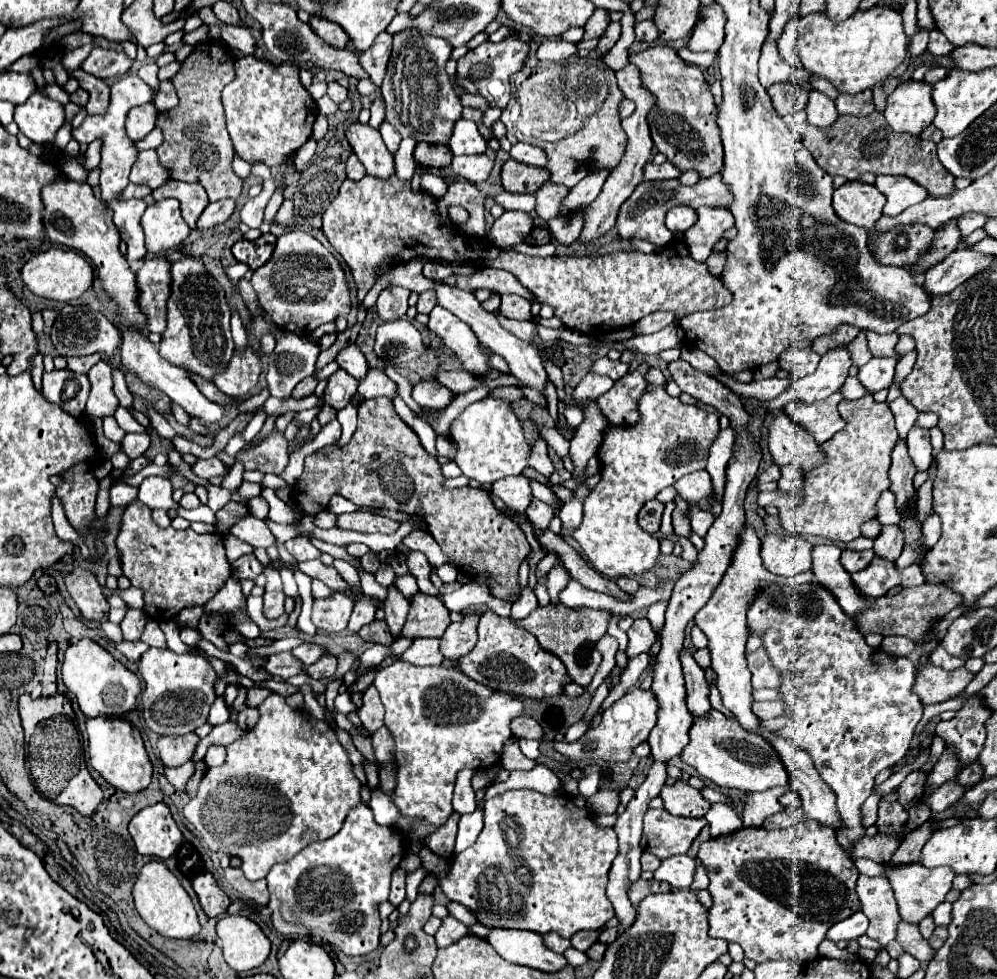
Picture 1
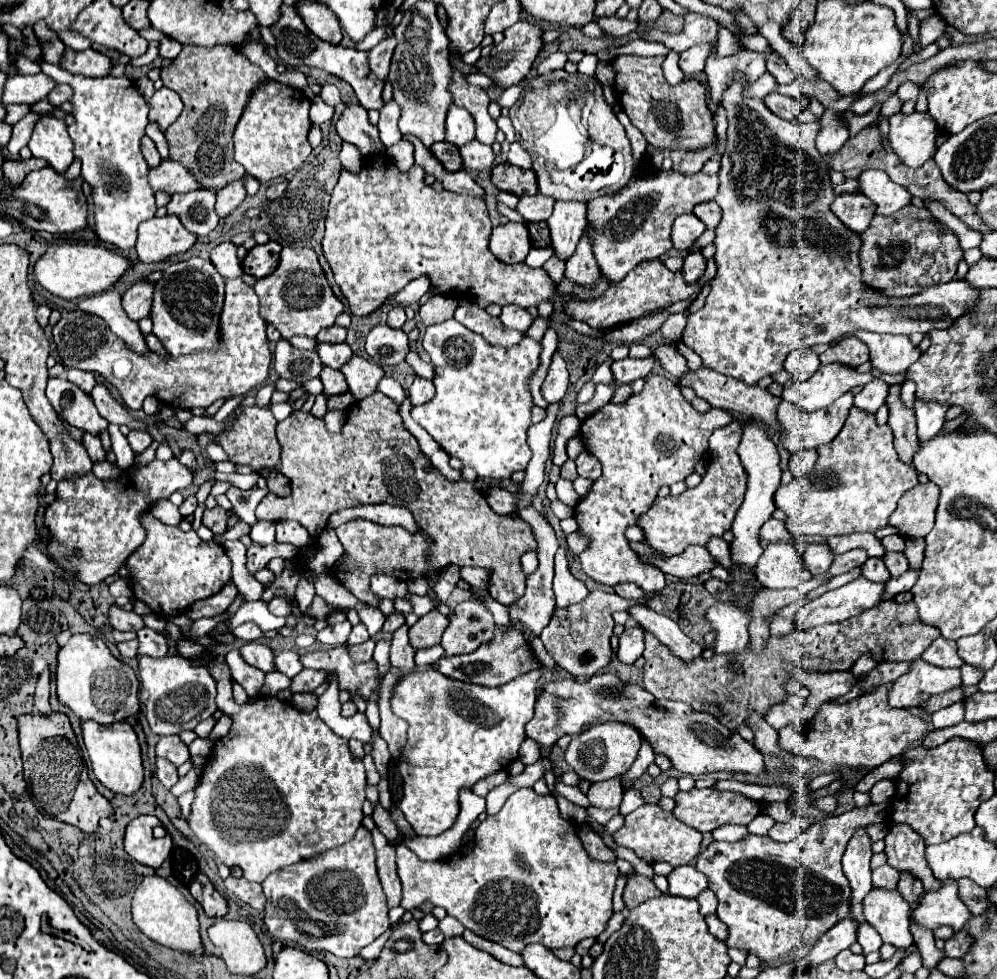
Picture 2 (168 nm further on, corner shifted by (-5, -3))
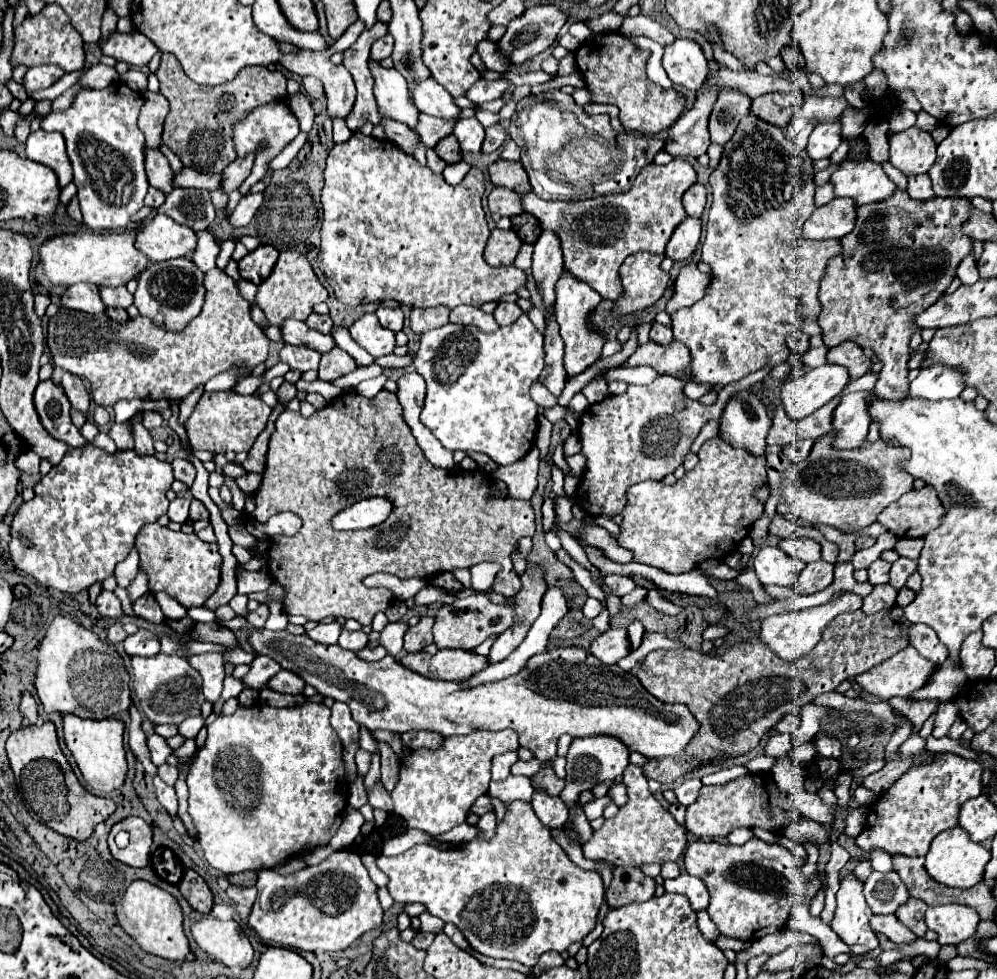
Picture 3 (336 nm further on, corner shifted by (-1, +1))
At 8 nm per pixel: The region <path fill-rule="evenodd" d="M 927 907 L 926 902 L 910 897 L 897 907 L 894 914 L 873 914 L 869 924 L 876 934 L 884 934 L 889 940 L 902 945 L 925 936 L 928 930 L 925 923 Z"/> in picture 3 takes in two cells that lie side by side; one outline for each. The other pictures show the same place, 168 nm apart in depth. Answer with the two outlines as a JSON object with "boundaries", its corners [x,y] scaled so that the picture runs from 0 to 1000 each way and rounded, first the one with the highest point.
{"boundaries":[[[[913,916],[907,923],[900,926],[897,935],[900,941],[912,948],[913,952],[916,952],[919,958],[926,958],[929,954],[928,952],[931,950],[931,946],[928,943],[930,926],[931,923],[929,923],[929,921]]],[[[876,934],[872,939],[874,949],[879,954],[887,954],[899,964],[911,963],[919,959],[916,952],[900,941],[897,934]]]]}

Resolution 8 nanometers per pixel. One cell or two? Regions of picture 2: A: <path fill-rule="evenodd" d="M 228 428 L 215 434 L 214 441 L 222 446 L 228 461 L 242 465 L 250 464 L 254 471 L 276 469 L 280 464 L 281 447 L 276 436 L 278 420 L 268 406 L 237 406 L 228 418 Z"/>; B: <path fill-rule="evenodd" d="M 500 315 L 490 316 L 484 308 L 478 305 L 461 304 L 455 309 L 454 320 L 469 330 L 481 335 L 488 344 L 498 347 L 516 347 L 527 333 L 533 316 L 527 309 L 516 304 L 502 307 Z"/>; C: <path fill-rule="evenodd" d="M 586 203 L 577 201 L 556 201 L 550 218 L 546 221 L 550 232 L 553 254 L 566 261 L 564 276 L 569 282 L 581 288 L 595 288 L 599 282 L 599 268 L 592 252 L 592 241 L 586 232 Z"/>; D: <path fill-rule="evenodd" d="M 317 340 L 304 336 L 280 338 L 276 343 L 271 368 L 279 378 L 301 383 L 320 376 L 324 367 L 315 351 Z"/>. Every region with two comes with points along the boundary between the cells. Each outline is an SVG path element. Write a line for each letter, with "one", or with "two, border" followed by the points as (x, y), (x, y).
A: one
B: two, border (498, 316), (506, 327), (517, 329), (522, 333)
C: two, border (585, 234), (577, 241), (576, 248), (565, 260)
D: two, border (288, 339), (294, 347), (312, 349), (314, 351)

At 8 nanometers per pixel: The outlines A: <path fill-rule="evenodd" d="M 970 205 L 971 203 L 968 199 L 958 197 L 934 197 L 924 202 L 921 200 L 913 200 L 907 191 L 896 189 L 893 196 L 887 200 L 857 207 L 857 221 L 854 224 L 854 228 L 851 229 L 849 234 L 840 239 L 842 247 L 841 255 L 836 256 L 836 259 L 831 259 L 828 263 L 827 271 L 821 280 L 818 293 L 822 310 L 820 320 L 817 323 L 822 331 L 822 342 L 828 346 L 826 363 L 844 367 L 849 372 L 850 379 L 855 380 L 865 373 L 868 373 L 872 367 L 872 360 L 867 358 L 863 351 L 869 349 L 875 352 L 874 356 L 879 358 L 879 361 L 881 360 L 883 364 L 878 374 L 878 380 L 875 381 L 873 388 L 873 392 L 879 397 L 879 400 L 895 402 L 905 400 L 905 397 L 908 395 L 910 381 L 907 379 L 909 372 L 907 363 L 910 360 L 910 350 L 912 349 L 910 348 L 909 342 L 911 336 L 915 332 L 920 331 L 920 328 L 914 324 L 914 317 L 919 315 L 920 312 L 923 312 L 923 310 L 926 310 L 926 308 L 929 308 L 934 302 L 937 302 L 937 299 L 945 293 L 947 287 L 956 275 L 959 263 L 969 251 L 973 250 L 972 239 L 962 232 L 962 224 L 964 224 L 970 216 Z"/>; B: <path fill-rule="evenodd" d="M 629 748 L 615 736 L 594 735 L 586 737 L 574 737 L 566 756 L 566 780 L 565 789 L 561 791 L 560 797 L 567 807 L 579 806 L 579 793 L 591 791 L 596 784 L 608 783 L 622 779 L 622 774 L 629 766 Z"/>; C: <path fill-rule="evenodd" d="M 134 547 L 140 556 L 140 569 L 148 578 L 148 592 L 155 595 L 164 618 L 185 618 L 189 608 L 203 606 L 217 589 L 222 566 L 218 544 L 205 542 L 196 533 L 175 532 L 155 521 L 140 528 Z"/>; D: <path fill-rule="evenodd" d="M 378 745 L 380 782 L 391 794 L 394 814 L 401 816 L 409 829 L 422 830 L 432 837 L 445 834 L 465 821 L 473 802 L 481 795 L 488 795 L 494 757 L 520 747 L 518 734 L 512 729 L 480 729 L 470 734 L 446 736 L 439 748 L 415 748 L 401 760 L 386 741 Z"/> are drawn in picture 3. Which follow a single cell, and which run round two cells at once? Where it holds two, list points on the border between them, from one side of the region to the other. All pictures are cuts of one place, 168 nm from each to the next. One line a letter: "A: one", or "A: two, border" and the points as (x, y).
A: two, border (828, 348), (845, 340), (851, 340), (863, 350)
B: one
C: two, border (154, 594), (158, 591), (167, 593), (188, 608)
D: two, border (400, 760), (397, 780), (390, 793)

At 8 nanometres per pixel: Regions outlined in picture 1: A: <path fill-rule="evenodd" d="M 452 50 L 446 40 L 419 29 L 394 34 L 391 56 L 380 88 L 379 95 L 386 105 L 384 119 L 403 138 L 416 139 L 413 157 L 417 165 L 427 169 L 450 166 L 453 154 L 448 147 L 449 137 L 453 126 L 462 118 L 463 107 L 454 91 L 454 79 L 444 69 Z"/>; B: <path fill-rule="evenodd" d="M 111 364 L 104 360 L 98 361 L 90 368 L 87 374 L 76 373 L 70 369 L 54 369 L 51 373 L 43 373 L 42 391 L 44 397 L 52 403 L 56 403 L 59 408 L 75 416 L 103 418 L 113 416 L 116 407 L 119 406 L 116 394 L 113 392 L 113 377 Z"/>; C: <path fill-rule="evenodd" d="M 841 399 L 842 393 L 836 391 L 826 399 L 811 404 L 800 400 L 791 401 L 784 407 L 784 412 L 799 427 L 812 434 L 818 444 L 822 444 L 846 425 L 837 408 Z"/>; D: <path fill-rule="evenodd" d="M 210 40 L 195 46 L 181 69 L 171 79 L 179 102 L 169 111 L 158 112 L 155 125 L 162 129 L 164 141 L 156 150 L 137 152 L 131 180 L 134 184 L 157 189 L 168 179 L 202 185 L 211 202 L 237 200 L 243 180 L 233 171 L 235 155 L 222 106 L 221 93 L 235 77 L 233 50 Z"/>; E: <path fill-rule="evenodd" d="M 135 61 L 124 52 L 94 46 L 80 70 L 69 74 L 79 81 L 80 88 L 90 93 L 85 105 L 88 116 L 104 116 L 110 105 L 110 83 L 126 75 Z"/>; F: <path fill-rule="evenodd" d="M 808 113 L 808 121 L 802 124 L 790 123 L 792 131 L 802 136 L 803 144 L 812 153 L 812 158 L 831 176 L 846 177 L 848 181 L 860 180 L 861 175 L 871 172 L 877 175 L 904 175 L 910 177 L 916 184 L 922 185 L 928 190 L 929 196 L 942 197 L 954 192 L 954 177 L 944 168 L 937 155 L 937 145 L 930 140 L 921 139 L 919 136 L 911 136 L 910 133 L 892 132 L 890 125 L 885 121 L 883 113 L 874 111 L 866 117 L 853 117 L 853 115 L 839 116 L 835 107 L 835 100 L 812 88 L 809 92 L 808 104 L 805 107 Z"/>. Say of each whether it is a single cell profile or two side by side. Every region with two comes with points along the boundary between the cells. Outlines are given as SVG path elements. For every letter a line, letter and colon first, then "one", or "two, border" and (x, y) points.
A: two, border (417, 142), (424, 141), (447, 146)
B: two, border (87, 373), (90, 390), (84, 406), (85, 414)
C: one
D: two, border (155, 150), (159, 162), (168, 171), (171, 178)
E: two, border (81, 69), (93, 76), (108, 81)
F: two, border (839, 116), (829, 127), (817, 127), (806, 122)

